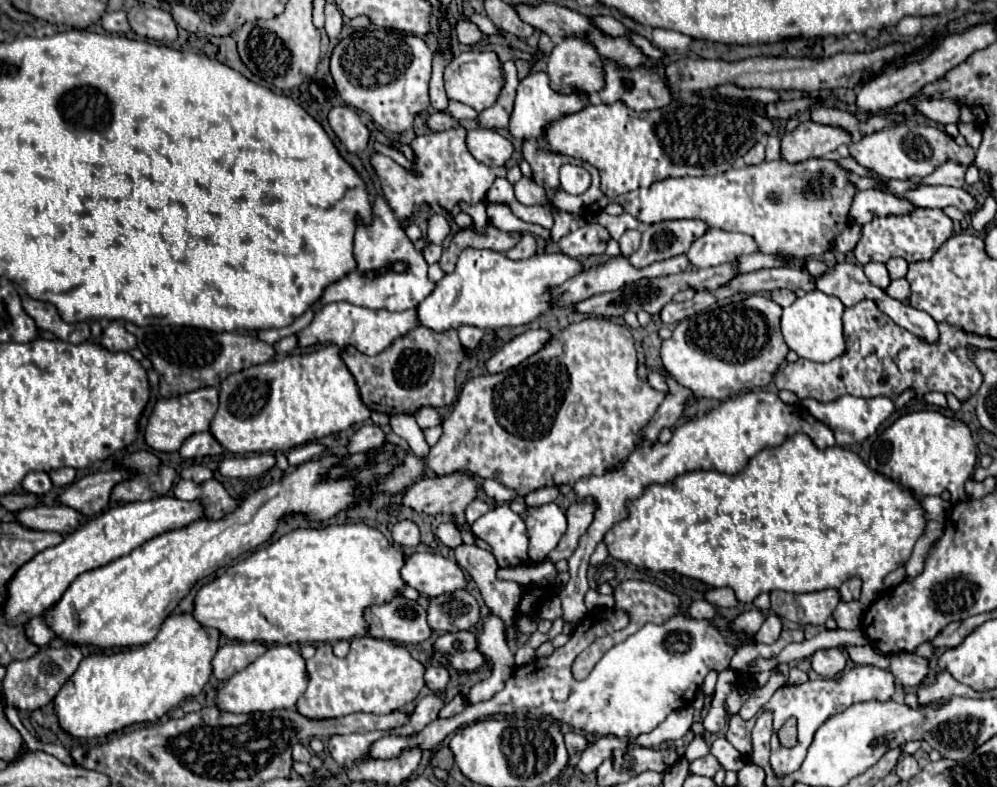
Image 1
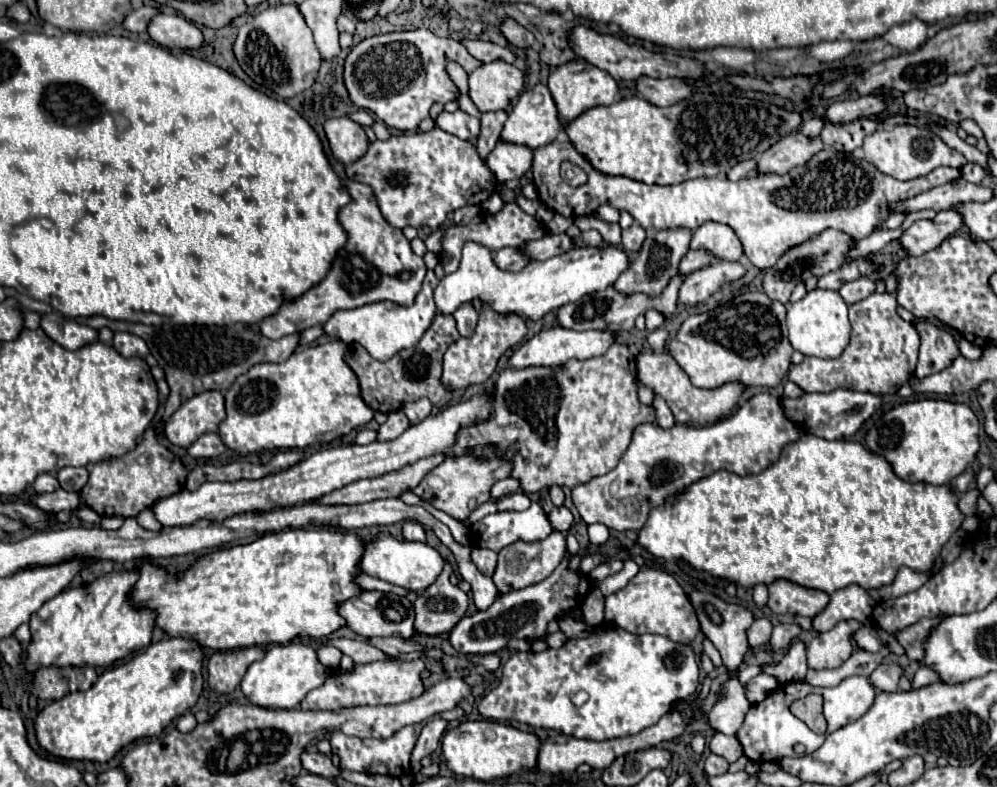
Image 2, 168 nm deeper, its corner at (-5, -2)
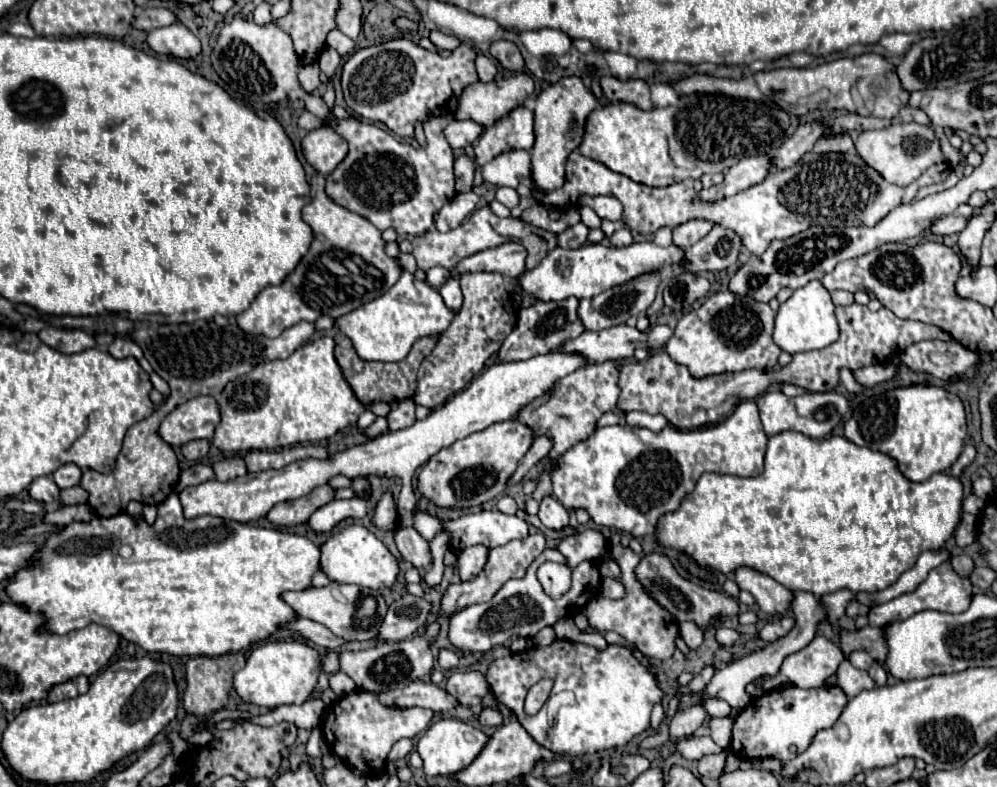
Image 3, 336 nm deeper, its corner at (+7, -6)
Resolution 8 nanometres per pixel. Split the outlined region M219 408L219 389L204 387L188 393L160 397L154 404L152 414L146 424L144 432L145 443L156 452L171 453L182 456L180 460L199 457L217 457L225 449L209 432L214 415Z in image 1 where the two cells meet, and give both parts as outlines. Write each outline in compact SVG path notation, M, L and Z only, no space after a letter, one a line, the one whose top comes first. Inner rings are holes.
M204 387L188 393L160 397L154 404L152 414L146 424L144 432L145 443L156 452L178 454L182 443L192 436L210 430L214 415L219 408L219 389L217 387Z
M209 431L192 434L182 443L177 456L182 456L180 460L194 459L199 457L217 457L223 454L225 449L216 441Z

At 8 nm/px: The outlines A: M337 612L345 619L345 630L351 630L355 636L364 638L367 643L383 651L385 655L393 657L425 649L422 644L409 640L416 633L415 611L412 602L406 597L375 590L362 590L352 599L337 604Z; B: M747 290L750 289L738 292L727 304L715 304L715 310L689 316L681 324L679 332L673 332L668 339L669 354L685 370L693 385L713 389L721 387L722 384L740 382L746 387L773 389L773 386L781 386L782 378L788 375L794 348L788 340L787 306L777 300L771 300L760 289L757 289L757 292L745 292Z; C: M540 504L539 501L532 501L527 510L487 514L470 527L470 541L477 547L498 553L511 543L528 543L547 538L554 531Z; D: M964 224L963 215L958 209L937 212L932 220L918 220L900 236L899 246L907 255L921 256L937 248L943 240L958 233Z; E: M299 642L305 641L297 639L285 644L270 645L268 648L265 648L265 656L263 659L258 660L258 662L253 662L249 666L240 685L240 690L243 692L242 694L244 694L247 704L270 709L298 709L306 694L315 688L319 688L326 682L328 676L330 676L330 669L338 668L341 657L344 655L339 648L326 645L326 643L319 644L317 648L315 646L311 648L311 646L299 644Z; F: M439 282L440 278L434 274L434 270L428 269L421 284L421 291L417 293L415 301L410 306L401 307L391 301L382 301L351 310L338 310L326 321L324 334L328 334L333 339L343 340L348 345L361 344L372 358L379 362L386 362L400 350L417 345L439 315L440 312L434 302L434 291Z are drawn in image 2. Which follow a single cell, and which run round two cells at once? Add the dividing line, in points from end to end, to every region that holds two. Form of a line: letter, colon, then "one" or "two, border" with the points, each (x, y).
A: two, border (365, 639), (372, 636), (396, 636), (408, 640)
B: one
C: one
D: one
E: two, border (316, 648), (317, 658), (329, 669)
F: one

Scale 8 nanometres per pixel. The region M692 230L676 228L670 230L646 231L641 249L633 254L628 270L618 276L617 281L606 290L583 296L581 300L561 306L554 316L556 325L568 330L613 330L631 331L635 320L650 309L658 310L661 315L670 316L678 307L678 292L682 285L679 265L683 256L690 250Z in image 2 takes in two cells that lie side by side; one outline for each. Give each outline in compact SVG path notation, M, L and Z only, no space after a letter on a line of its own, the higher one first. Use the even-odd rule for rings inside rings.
M687 228L646 231L641 249L633 254L629 269L618 276L613 288L619 293L624 293L625 296L644 293L650 297L659 297L667 288L671 278L680 275L679 265L683 256L690 250L691 235L692 230Z
M678 275L671 278L667 288L661 292L659 297L650 297L644 293L634 293L633 295L625 296L624 293L617 292L613 285L608 286L606 290L583 296L581 300L561 306L554 313L554 316L557 316L557 320L554 320L554 323L561 326L561 328L577 331L608 329L613 331L631 331L634 329L636 318L640 314L645 315L645 312L650 309L658 310L661 315L671 319L670 316L675 312L675 306L679 306L678 292L681 289L682 277L682 275Z

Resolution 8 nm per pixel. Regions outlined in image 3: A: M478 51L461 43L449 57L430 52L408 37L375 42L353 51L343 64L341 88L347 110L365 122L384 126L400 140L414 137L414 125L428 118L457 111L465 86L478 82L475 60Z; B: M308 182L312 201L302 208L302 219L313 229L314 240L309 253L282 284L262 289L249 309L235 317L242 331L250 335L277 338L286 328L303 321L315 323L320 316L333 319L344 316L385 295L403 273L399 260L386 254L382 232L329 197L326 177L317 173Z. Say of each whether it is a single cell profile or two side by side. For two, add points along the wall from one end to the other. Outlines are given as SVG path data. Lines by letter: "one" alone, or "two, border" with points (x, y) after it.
A: one
B: one

